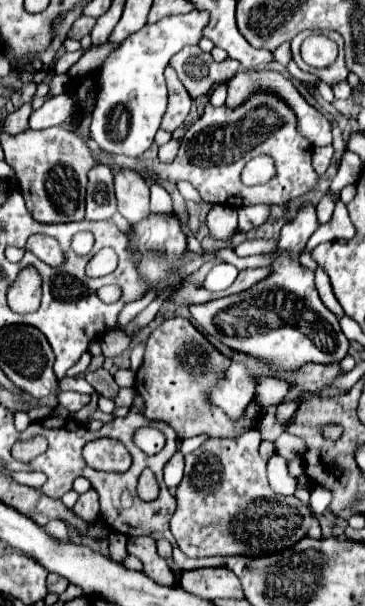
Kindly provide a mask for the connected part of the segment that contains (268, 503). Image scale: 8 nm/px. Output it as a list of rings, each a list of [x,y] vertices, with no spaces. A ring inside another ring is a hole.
[[[248,431],[236,439],[210,439],[194,453],[186,455],[184,479],[176,489],[176,513],[170,521],[172,535],[176,537],[180,549],[188,557],[212,557],[212,555],[244,555],[258,557],[268,553],[278,553],[290,549],[304,537],[320,537],[318,517],[310,513],[310,509],[298,501],[294,495],[284,497],[276,495],[266,479],[266,463],[258,455],[260,433]]]

